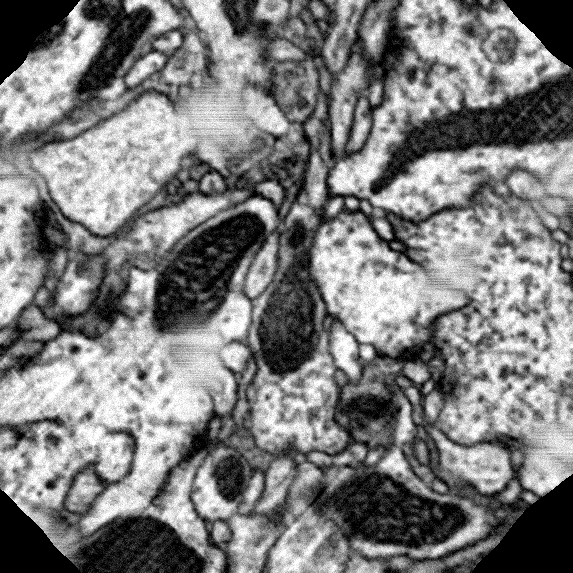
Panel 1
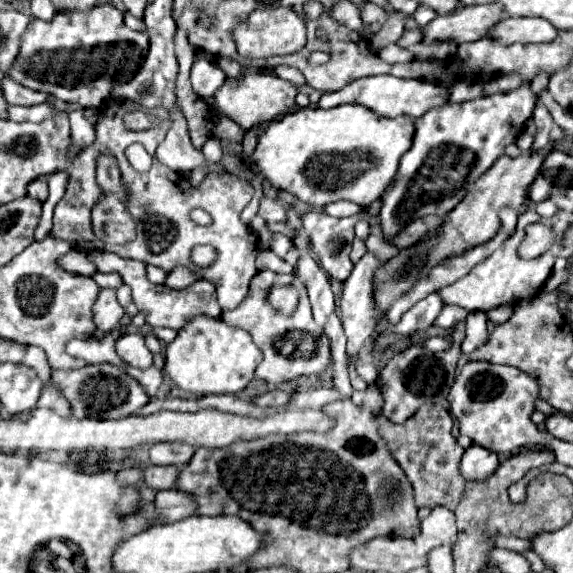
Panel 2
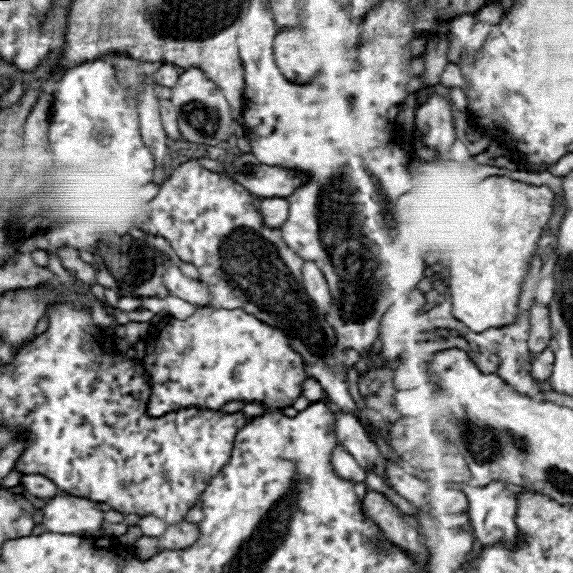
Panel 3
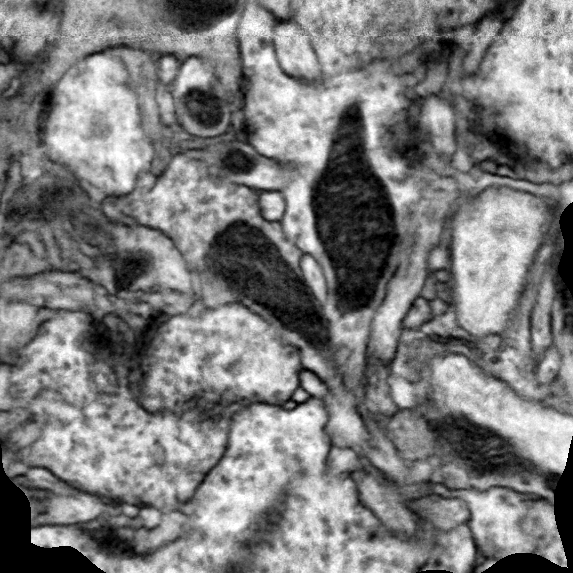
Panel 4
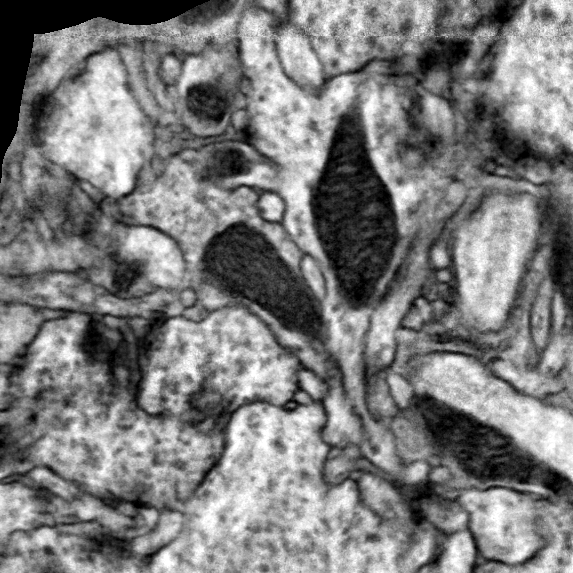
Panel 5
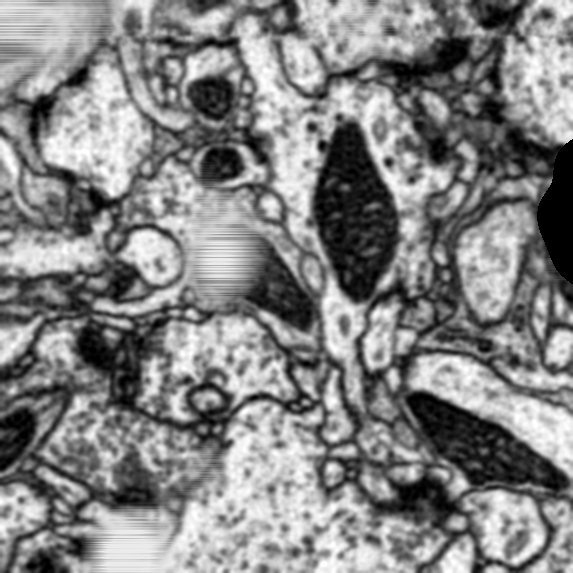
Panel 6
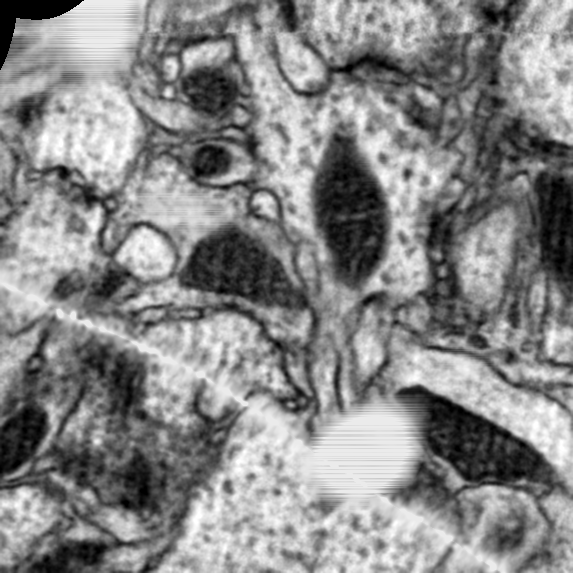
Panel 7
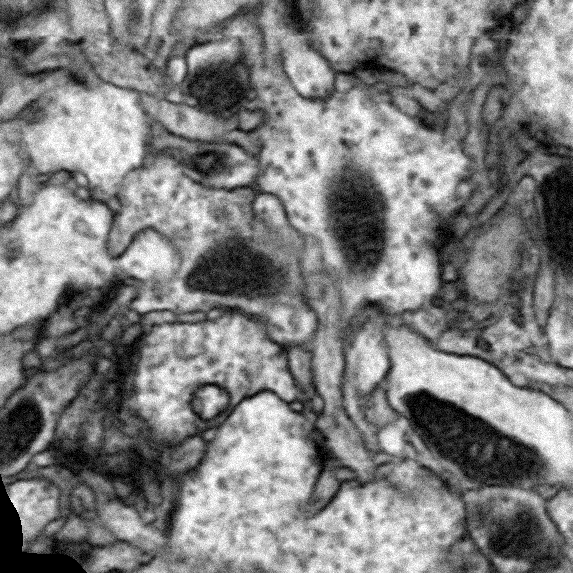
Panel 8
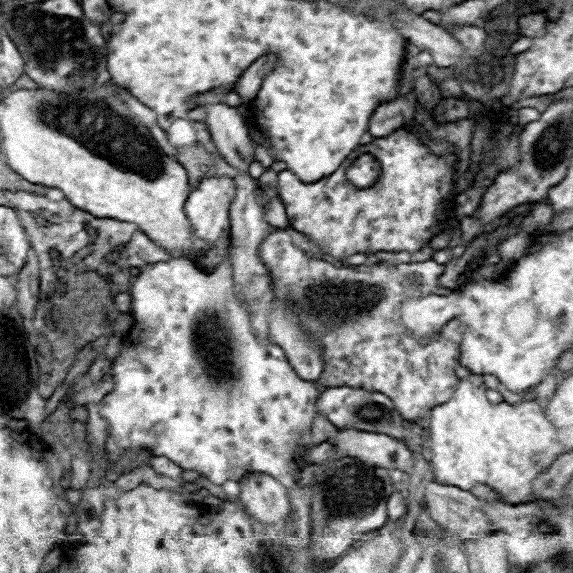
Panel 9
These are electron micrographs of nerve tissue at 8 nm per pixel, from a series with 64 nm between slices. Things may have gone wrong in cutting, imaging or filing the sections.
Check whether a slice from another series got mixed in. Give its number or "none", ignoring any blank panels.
2

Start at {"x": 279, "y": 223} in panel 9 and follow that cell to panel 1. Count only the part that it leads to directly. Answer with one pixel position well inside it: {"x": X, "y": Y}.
{"x": 334, "y": 205}

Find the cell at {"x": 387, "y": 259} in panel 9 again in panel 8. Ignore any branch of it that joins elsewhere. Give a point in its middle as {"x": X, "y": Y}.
{"x": 163, "y": 317}

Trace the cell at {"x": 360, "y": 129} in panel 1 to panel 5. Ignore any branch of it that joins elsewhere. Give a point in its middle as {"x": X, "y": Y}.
{"x": 337, "y": 469}

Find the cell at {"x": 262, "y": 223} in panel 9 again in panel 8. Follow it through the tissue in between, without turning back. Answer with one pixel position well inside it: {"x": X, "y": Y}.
{"x": 328, "y": 367}

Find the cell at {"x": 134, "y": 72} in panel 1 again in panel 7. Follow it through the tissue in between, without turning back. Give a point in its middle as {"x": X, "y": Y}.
{"x": 538, "y": 292}

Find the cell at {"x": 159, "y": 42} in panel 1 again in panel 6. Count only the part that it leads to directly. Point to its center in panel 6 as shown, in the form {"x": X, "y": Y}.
{"x": 561, "y": 349}

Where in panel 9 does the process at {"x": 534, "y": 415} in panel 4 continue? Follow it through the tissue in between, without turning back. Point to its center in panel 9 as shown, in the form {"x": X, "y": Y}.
{"x": 92, "y": 149}

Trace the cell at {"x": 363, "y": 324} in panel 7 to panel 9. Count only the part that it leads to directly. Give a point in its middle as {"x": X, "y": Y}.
{"x": 208, "y": 206}

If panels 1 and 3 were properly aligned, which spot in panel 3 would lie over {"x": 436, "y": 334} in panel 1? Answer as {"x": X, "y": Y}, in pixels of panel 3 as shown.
{"x": 149, "y": 365}

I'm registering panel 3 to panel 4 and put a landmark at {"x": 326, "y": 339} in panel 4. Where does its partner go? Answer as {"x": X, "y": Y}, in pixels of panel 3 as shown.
{"x": 328, "y": 347}

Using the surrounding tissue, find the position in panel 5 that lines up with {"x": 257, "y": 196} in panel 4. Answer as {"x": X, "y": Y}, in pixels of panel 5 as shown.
{"x": 257, "y": 196}

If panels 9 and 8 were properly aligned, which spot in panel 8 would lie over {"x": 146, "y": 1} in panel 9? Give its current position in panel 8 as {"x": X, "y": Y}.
{"x": 427, "y": 572}

